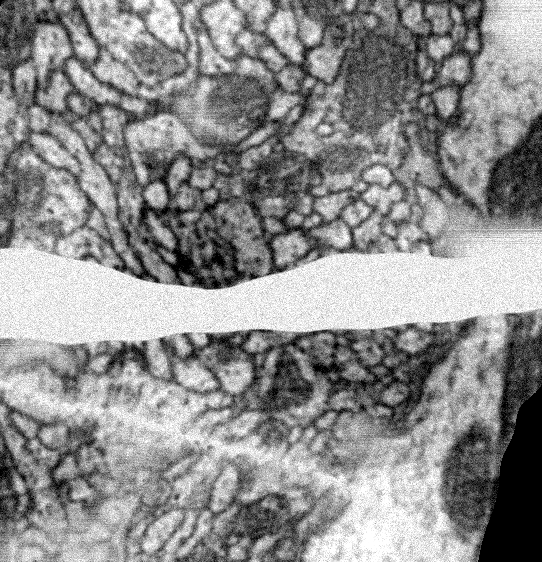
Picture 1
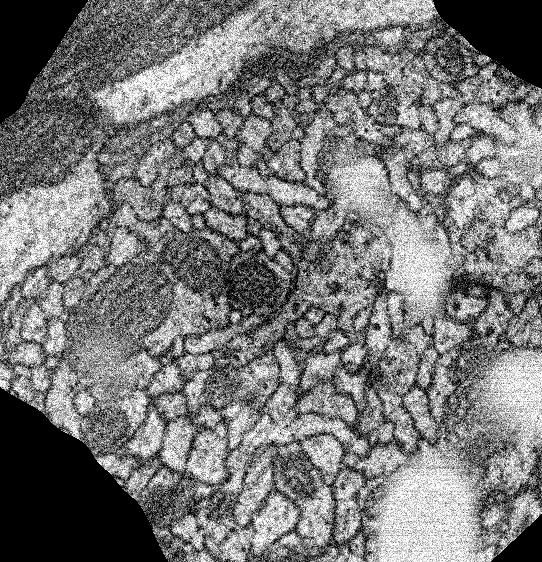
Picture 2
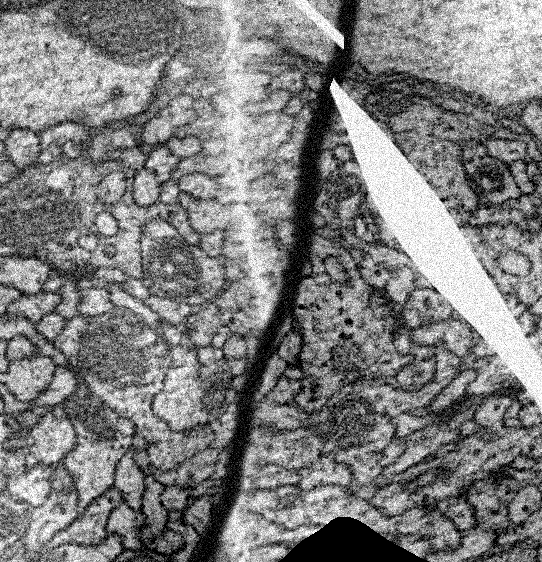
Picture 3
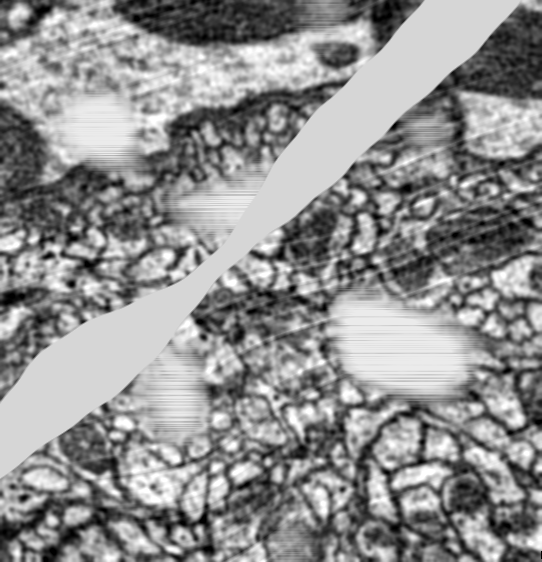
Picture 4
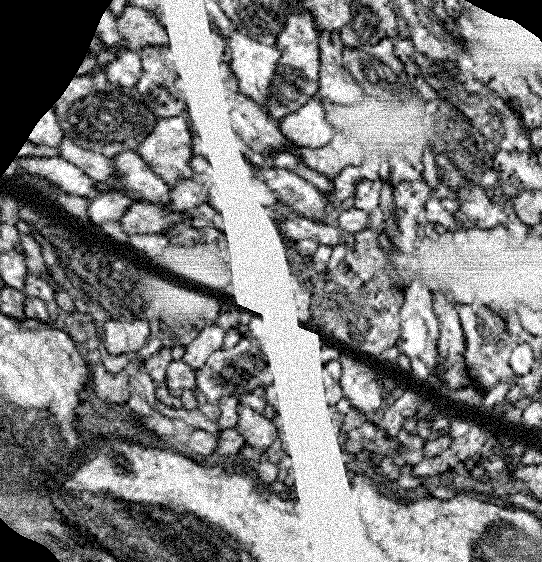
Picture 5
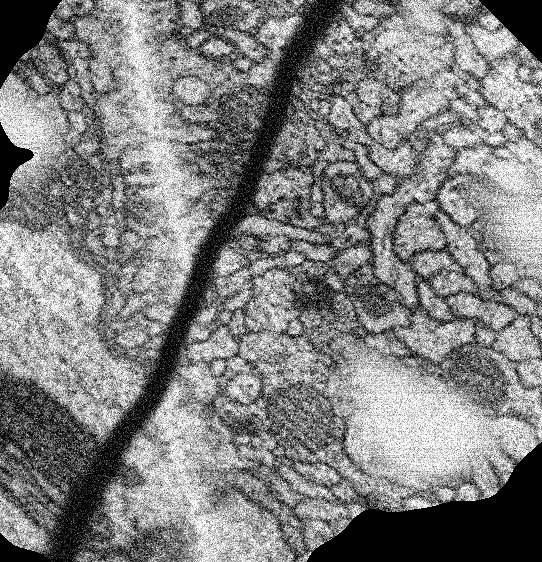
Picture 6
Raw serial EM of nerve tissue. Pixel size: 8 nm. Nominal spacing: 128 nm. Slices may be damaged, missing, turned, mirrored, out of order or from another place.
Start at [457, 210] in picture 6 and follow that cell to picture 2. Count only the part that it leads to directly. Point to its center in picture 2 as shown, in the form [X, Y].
[349, 483]

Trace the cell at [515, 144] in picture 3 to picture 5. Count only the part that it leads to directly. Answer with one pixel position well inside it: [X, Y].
[539, 477]

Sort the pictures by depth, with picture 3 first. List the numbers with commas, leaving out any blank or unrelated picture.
3, 1, 2, 5, 4, 6

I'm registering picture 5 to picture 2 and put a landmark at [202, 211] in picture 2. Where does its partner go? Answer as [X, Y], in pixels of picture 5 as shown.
[183, 365]

